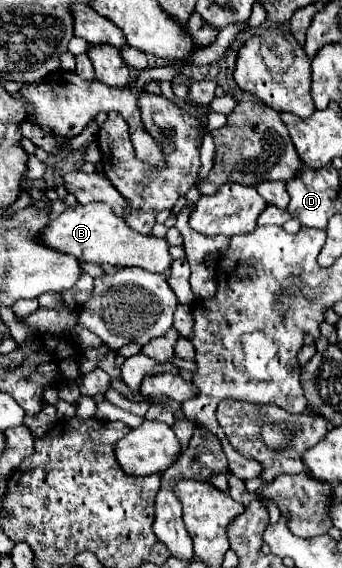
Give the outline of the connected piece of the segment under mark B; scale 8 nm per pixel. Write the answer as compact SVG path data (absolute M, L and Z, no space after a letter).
M91 202L91 204L77 204L73 208L67 208L59 218L51 220L43 234L41 240L65 254L73 254L79 260L85 262L95 262L95 264L111 264L111 266L139 266L147 272L157 272L165 274L171 264L173 256L169 254L169 242L165 238L157 238L153 234L139 234L133 228L125 224L123 218L115 216L109 206L101 202Z

